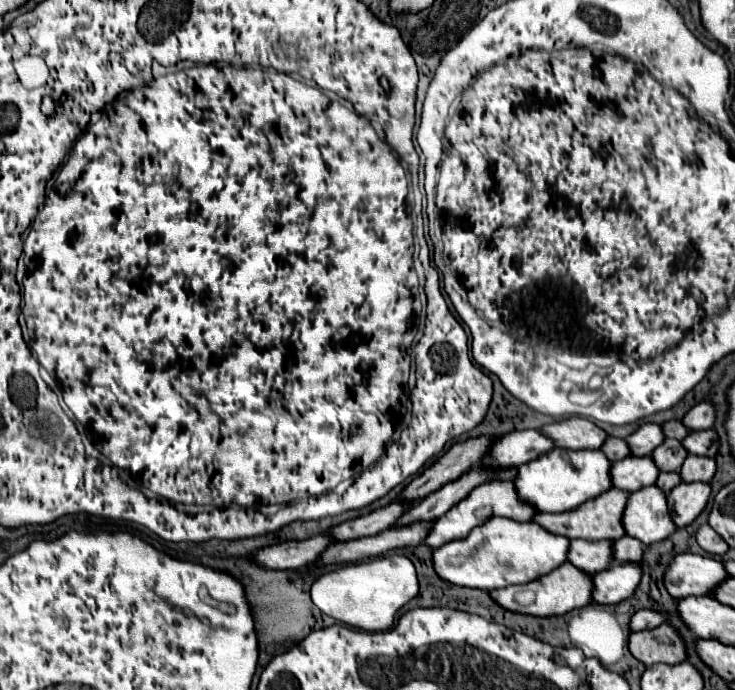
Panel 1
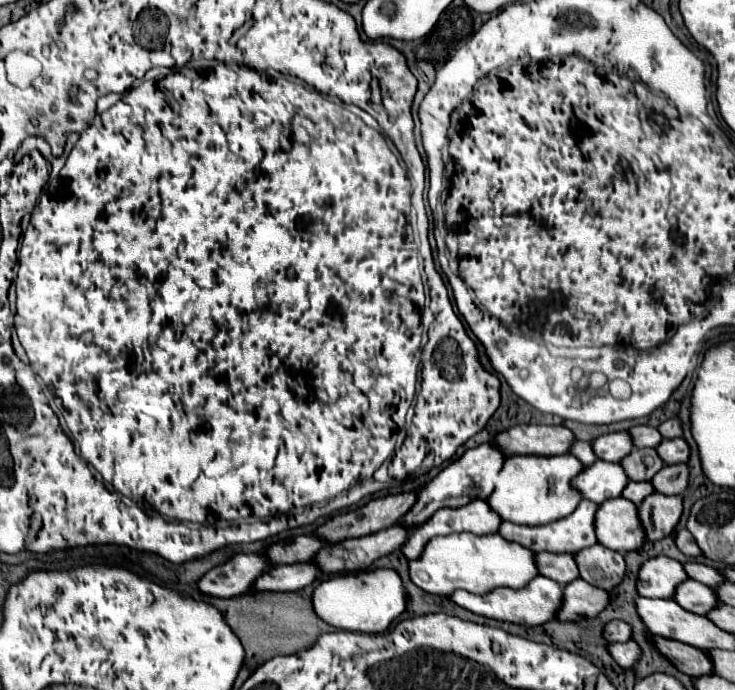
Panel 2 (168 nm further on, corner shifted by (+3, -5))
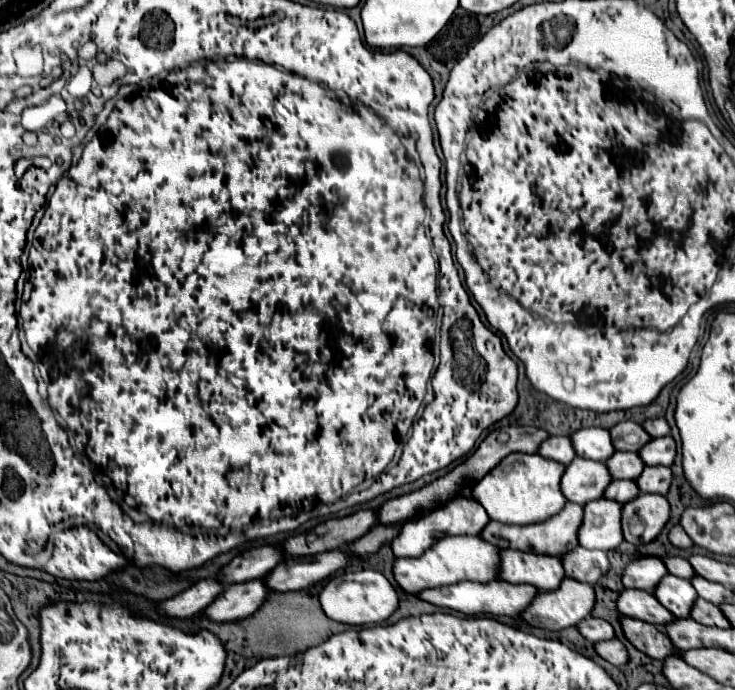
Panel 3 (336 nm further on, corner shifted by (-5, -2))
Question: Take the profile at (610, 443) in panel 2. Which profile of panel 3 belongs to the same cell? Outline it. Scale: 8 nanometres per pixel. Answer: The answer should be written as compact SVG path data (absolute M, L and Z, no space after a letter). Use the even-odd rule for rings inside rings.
M600 427L578 429L570 435L572 449L578 457L592 461L606 461L614 453L614 445L610 443L610 433Z

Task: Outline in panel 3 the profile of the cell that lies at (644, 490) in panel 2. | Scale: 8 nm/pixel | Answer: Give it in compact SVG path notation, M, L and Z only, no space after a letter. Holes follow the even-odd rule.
M612 481L606 491L604 491L604 497L606 499L612 499L612 501L618 501L618 503L628 503L630 499L634 499L634 495L638 495L638 487L634 481Z

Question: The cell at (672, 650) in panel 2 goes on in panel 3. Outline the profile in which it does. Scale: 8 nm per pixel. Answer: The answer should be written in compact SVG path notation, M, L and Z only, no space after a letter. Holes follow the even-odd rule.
M620 617L618 619L624 631L624 637L642 653L646 653L652 659L664 659L666 655L680 655L678 651L674 651L674 647L670 649L670 639L666 639L666 635L662 635L660 629L656 629L654 625L646 623L646 621L638 621L638 619L630 619L630 617Z

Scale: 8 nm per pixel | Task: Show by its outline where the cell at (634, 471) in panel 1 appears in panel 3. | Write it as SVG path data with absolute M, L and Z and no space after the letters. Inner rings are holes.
M574 459L560 479L560 491L566 501L586 505L588 501L602 497L602 491L608 487L610 481L612 479L604 463Z

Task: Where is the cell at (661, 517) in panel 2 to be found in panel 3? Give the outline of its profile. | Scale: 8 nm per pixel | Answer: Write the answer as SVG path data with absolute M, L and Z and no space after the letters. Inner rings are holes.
M640 493L630 501L632 507L636 507L636 513L644 521L644 543L650 543L658 537L658 533L664 529L666 521L670 519L670 507L664 495L652 495L652 493Z

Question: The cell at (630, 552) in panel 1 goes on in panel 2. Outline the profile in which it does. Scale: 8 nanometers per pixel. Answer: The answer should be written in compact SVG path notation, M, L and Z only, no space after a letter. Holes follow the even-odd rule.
M590 546L590 550L582 550L582 554L576 554L576 558L580 578L604 590L614 590L614 586L618 586L626 574L624 556L606 546Z

